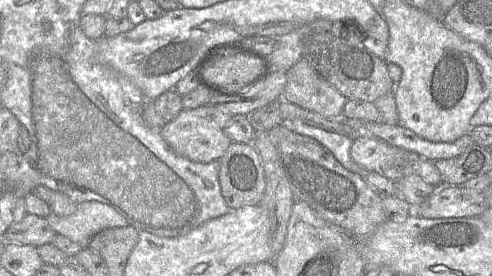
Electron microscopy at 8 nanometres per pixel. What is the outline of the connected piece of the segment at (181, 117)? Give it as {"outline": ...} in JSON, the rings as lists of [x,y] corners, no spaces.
{"outline":[[[211,105],[182,110],[174,120],[163,126],[161,136],[177,155],[193,162],[210,163],[219,160],[232,142],[224,132],[231,116]]]}

